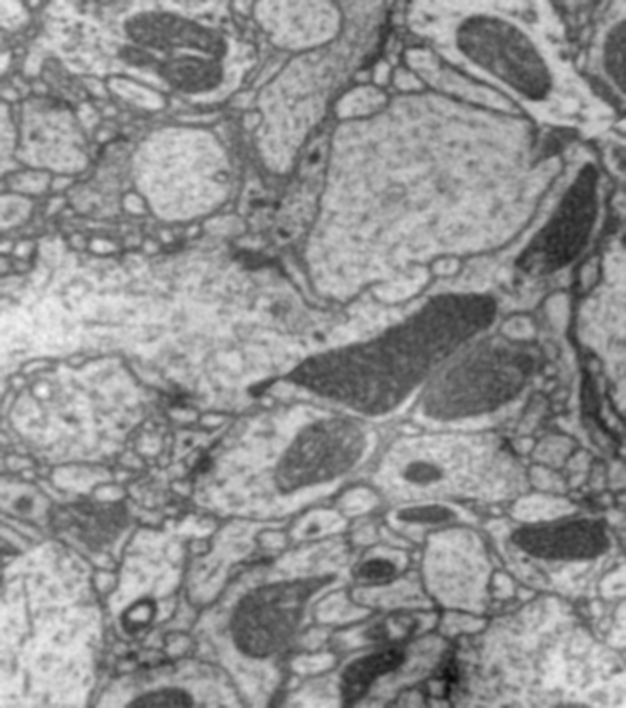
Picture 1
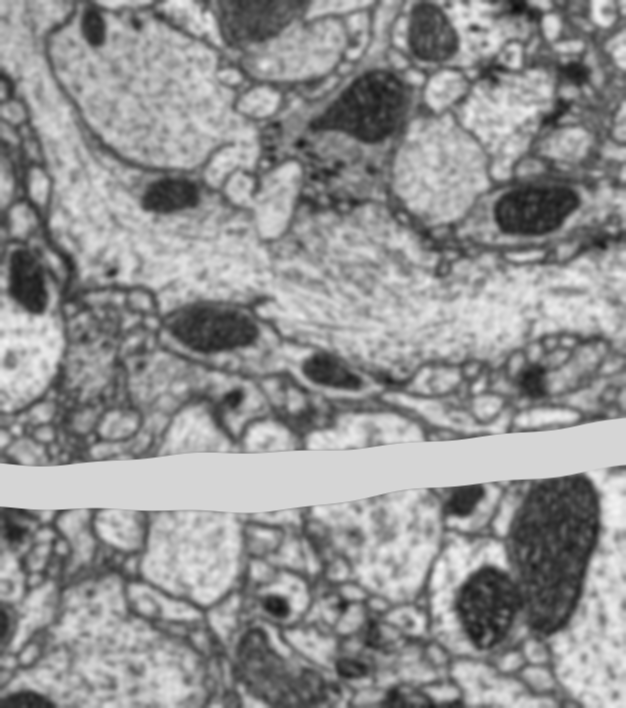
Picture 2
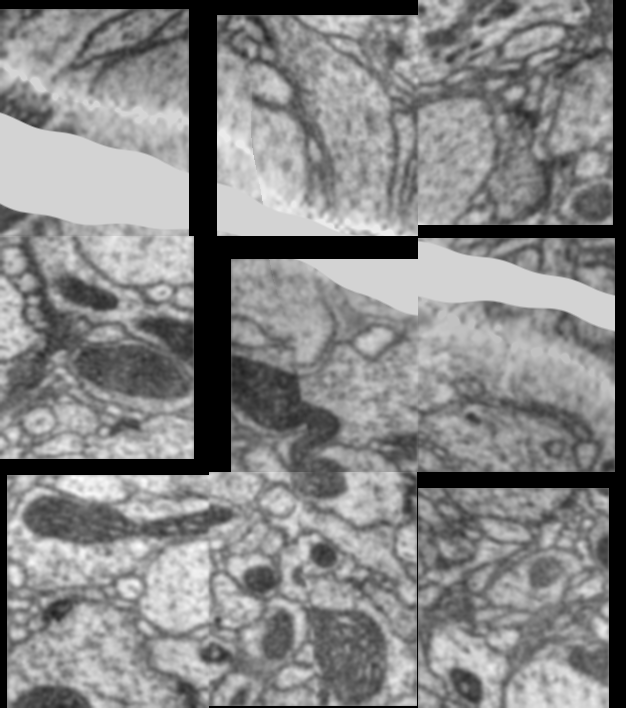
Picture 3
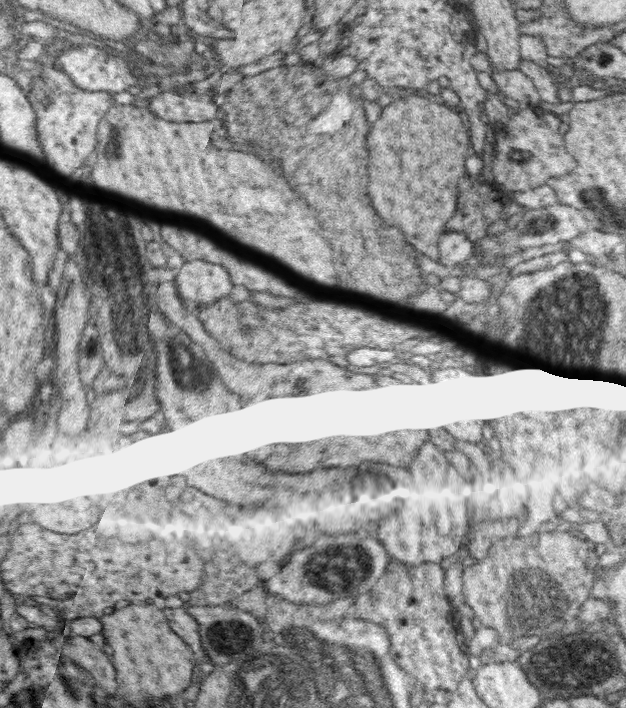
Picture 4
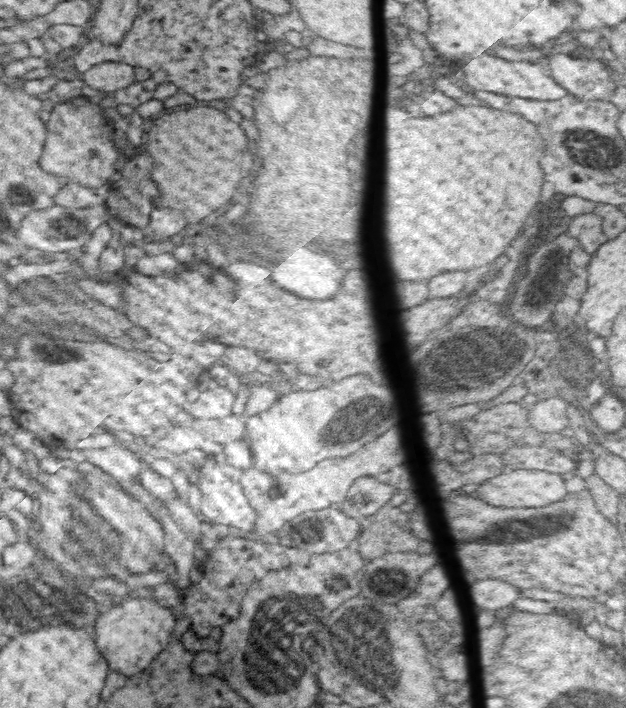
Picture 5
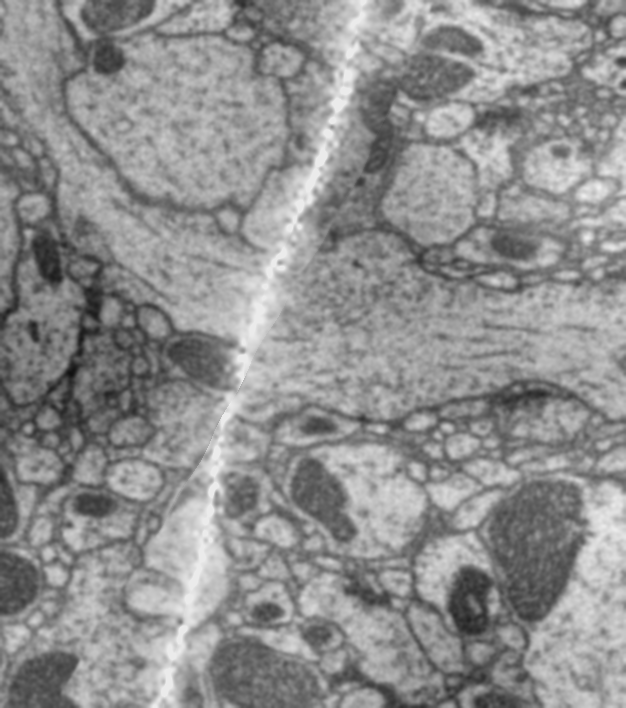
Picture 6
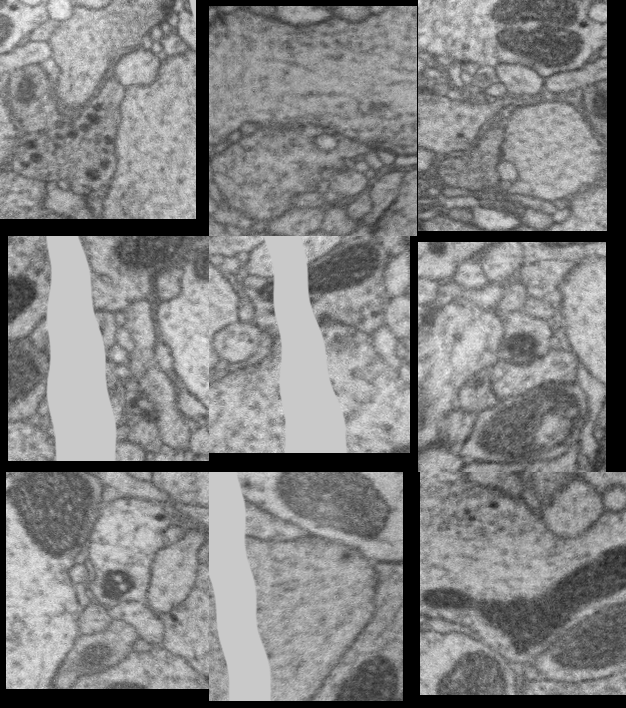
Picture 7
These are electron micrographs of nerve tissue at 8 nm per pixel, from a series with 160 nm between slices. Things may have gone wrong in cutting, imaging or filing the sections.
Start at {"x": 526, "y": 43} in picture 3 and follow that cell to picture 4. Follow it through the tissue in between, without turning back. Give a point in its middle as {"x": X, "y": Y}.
{"x": 517, "y": 87}

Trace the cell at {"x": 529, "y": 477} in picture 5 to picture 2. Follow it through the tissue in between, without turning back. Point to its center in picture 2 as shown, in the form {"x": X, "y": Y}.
{"x": 124, "y": 527}

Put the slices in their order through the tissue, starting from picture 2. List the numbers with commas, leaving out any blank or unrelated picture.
2, 6, 7, 1, 3, 5, 4

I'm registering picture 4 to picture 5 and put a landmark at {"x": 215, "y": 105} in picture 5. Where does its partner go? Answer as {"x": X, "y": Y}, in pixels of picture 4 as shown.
{"x": 399, "y": 96}

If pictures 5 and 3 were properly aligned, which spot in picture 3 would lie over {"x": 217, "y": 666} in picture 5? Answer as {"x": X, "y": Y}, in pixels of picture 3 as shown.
{"x": 410, "y": 689}

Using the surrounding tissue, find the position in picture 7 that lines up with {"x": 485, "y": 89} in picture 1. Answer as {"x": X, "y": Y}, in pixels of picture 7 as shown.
{"x": 314, "y": 537}

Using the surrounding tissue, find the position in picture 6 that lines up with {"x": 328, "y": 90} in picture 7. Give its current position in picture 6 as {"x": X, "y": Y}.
{"x": 473, "y": 349}

